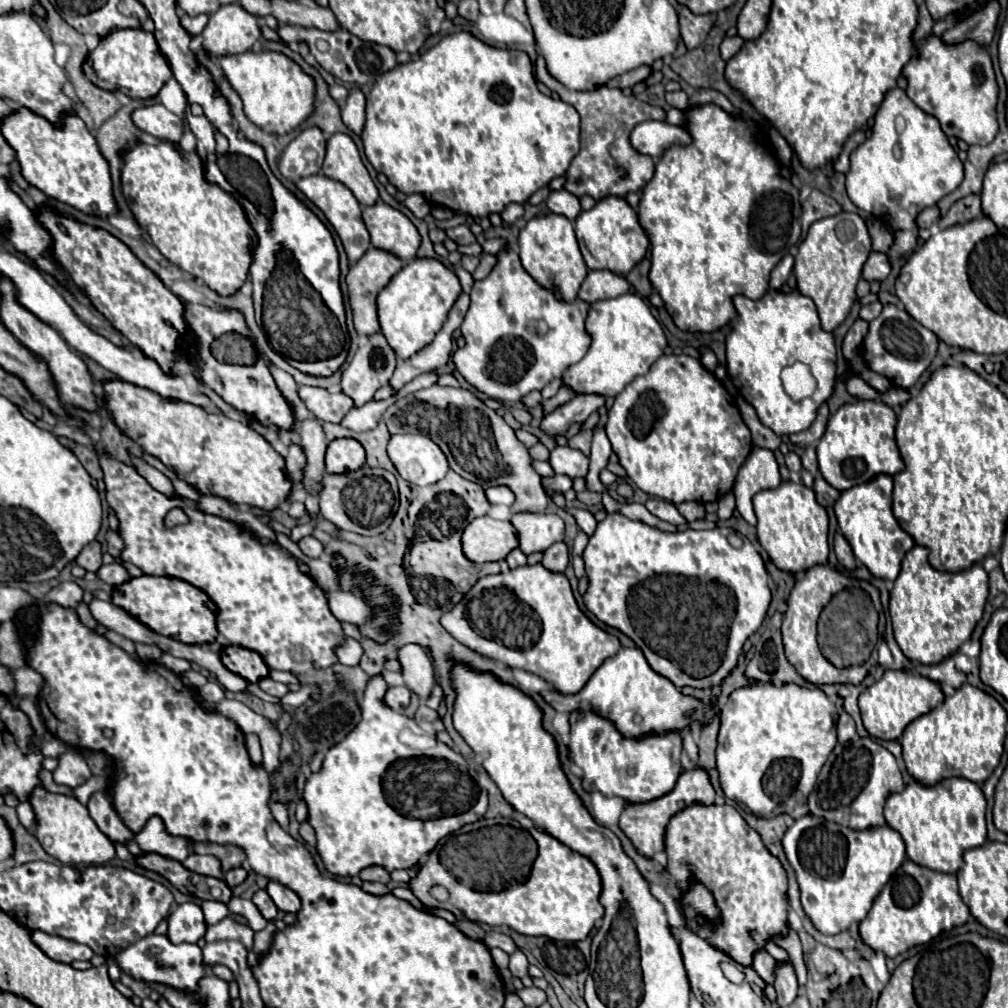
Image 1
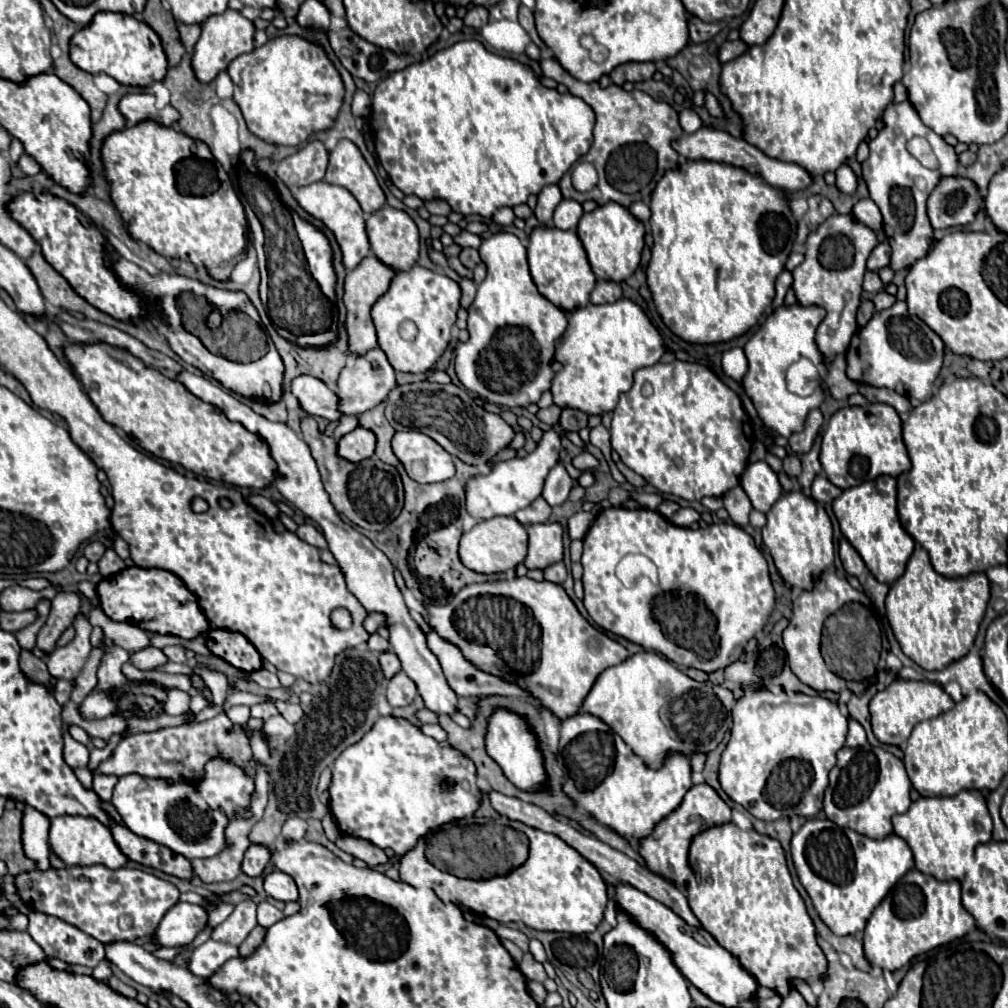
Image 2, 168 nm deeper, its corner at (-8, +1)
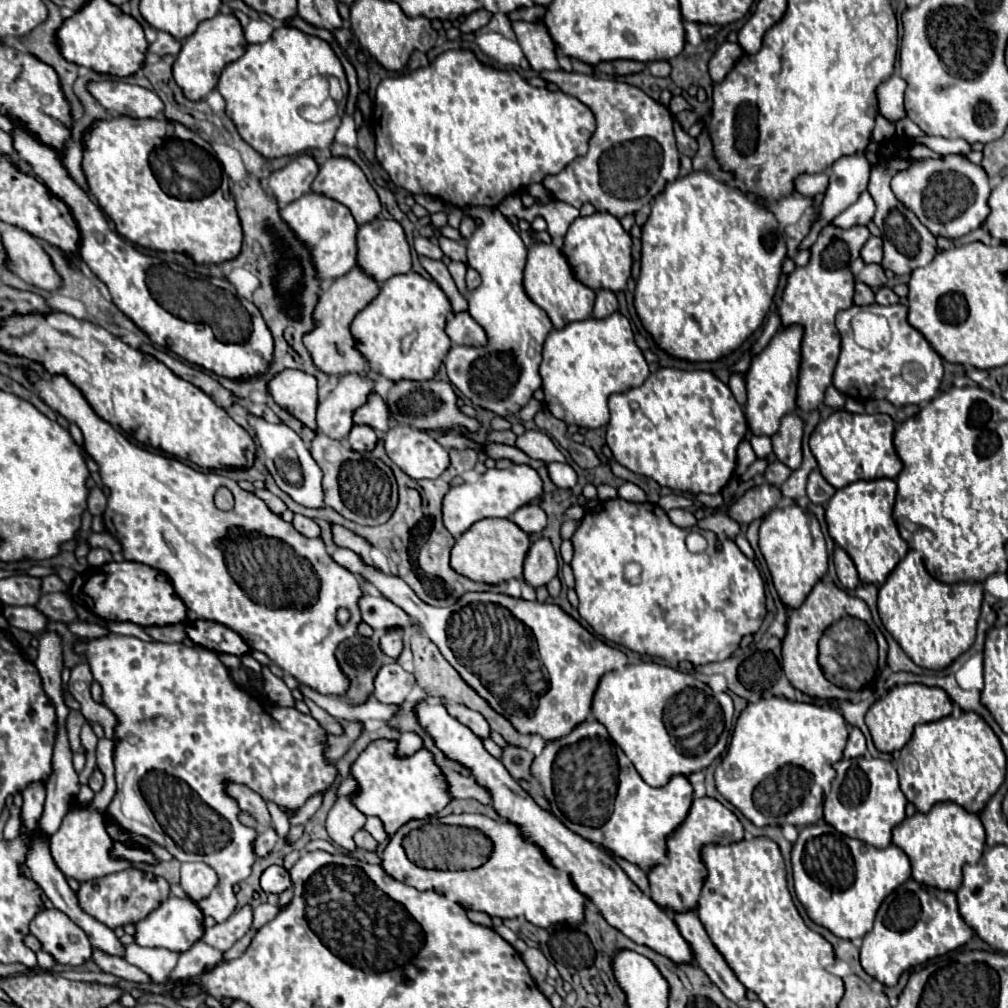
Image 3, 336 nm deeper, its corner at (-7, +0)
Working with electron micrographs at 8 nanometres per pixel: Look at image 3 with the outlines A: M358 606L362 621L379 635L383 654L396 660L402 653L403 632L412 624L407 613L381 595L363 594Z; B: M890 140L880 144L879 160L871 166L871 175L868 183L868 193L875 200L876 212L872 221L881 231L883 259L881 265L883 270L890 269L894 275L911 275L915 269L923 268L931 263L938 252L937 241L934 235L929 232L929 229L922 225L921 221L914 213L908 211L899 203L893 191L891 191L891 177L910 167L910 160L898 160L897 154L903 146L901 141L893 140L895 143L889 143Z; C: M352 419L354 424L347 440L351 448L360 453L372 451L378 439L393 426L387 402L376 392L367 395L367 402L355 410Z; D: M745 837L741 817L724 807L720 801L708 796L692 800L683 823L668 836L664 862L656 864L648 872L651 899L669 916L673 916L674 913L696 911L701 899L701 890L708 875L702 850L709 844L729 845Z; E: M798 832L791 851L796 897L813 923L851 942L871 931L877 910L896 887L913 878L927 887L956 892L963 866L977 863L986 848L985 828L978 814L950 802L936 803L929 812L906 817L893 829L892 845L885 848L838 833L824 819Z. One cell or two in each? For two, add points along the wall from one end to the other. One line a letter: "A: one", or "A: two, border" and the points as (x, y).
A: two, border (406, 629), (401, 626), (392, 626), (379, 635)
B: one
C: two, border (353, 424), (367, 424), (379, 437)
D: one
E: two, border (892, 845), (895, 844), (908, 859), (911, 877)

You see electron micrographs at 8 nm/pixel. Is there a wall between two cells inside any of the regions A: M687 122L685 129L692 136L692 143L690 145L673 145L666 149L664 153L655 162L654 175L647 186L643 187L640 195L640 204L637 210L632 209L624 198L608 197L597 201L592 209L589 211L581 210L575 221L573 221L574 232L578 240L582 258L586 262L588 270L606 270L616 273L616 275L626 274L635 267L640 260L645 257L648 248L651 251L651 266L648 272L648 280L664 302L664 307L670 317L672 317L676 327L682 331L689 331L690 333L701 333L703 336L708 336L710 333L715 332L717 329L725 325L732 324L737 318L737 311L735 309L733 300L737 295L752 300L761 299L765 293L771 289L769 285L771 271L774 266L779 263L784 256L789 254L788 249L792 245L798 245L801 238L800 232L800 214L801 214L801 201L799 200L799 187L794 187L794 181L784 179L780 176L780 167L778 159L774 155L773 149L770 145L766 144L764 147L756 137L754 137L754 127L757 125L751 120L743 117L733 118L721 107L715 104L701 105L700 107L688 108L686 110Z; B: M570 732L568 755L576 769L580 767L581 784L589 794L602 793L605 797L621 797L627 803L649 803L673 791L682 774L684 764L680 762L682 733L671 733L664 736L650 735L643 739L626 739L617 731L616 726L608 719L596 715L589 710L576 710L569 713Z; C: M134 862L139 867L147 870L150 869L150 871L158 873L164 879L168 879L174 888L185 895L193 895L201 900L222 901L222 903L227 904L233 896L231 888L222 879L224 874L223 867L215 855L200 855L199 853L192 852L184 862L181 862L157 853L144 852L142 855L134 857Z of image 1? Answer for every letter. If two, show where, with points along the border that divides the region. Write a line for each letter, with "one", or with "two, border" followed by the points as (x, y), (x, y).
A: two, border (636, 210), (639, 225), (649, 241), (649, 247)
B: one
C: two, border (181, 864), (198, 874), (215, 876), (221, 879)

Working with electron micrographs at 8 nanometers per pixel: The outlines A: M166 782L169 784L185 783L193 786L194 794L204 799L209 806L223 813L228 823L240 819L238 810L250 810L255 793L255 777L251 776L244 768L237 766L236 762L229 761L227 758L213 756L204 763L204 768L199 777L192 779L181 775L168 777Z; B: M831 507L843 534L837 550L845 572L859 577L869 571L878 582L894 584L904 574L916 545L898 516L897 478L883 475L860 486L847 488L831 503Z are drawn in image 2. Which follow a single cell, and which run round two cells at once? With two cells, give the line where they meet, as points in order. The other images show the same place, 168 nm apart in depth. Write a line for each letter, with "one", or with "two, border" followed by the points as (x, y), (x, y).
A: one
B: two, border (843, 537), (847, 539), (860, 556), (867, 570)

